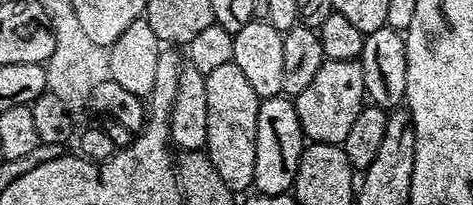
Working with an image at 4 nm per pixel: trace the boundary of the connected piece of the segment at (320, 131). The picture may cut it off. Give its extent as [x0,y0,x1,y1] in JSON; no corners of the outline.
[294,60,365,145]

